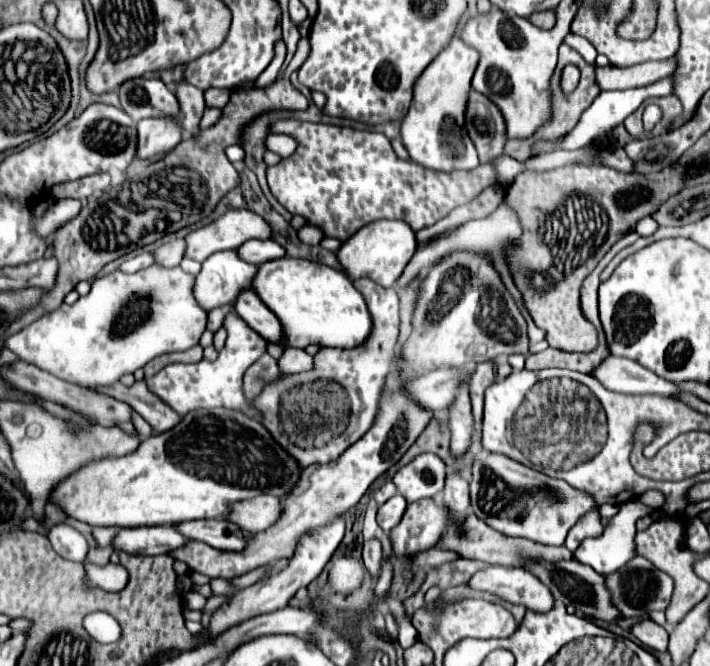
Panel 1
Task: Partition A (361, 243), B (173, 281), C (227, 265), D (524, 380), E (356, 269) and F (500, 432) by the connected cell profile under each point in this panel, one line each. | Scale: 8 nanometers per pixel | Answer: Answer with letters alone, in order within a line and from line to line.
A E
B
C
D F

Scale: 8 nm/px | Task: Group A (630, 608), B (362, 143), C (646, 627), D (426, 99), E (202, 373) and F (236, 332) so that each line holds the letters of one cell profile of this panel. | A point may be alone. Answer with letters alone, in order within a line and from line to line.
A
B
C
D
E F

